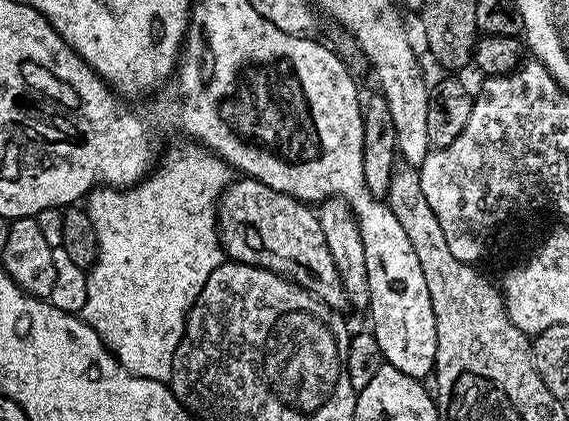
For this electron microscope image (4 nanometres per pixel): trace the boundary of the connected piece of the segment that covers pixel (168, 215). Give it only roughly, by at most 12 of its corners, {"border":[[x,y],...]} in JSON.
{"border":[[195,143],[85,198],[99,255],[81,316],[170,382],[225,261],[233,170]]}

